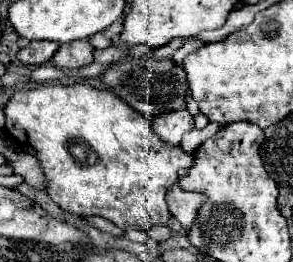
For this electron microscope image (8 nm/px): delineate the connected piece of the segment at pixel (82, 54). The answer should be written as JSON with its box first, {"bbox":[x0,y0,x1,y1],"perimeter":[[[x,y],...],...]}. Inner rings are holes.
{"bbox":[51,39,95,69],"perimeter":[[[89,39],[73,41],[67,45],[59,45],[59,49],[51,61],[63,69],[77,69],[77,67],[89,65],[93,61],[93,51],[95,49],[89,43]]]}

